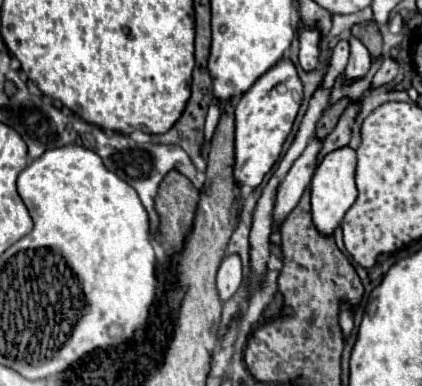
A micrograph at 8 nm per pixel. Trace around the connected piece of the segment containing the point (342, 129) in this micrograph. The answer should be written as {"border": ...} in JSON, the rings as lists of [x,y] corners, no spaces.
{"border":[[[353,101],[353,103],[349,103],[349,107],[343,111],[343,115],[339,117],[337,127],[323,139],[321,151],[317,156],[317,167],[327,153],[339,149],[339,147],[343,147],[343,145],[347,145],[347,143],[351,141],[351,127],[353,127],[353,123],[355,123],[355,117],[357,117],[359,109],[361,109],[361,105],[359,105],[357,101]]]}

